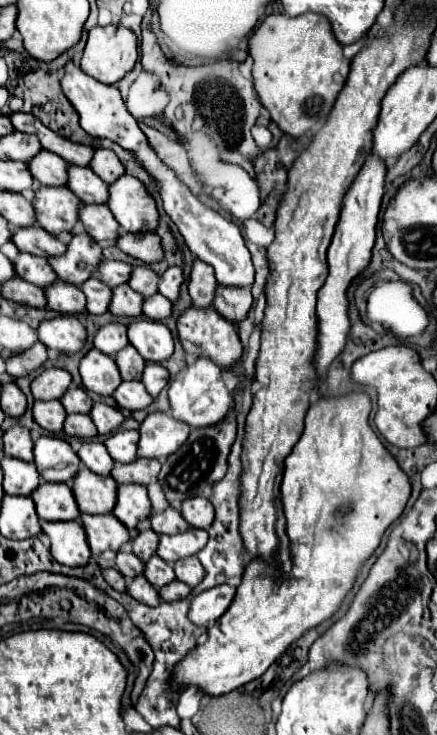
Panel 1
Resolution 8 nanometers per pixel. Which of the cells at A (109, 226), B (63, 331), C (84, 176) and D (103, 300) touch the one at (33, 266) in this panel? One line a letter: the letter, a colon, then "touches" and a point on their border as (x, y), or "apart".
A: apart
B: apart
C: apart
D: apart

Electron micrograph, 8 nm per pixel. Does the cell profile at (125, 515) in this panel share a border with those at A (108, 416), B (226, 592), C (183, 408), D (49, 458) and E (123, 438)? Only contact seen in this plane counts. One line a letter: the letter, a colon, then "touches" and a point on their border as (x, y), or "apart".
A: apart
B: apart
C: apart
D: apart
E: apart

